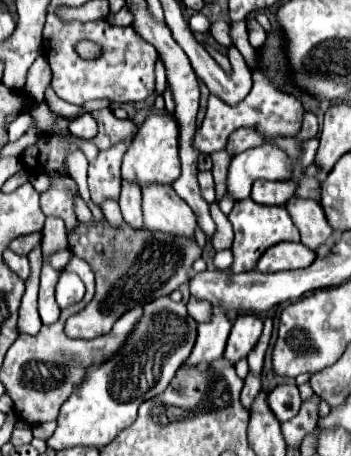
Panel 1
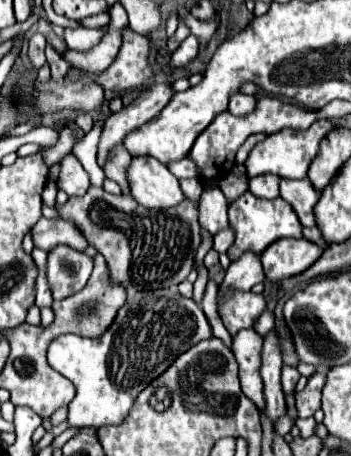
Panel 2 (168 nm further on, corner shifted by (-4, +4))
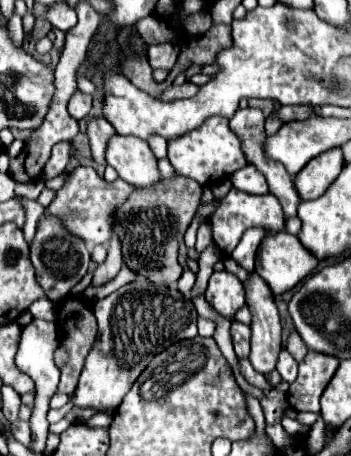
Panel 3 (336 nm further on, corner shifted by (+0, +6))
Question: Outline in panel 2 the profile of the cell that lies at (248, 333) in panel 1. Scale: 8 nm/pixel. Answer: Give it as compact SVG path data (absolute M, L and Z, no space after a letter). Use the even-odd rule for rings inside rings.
M228 294L220 304L220 318L230 336L236 336L244 328L254 328L264 308L266 302L262 294Z

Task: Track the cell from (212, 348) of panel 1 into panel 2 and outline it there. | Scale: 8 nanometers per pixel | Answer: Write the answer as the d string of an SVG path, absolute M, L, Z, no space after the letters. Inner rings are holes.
M246 252L240 260L232 262L230 268L226 270L224 282L220 284L220 294L228 292L250 292L250 288L258 282L264 282L264 272L260 258L252 252Z

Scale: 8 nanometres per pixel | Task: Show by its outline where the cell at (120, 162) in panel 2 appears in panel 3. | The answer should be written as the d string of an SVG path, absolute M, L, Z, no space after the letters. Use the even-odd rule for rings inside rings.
M92 118L88 120L88 140L90 140L90 148L92 148L92 158L98 164L106 164L104 160L104 150L106 150L106 142L112 134L116 134L116 130L112 128L112 124L108 124L106 118Z

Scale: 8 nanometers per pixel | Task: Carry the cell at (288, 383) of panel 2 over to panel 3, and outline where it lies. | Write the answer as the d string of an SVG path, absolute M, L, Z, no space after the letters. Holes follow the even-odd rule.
M282 350L276 362L276 370L280 372L282 380L286 382L294 382L298 376L298 362L288 354L288 350Z

